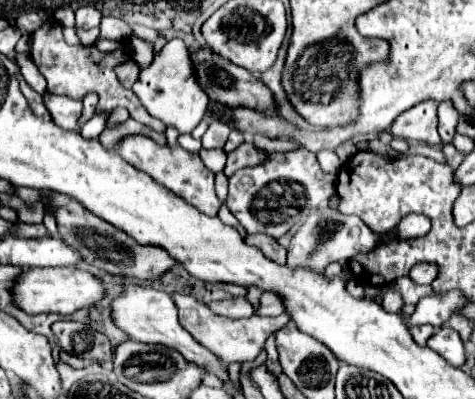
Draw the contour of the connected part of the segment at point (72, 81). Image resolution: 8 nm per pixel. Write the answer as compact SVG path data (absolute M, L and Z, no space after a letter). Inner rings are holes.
M46 22L38 30L32 32L30 56L32 56L34 64L38 66L38 70L42 72L42 76L46 78L50 94L62 94L62 96L70 96L74 100L82 100L88 92L94 92L94 94L98 94L98 106L96 106L98 114L112 112L114 108L122 106L130 112L130 118L150 126L152 130L156 130L160 134L166 132L166 126L162 122L156 122L156 118L152 118L144 110L144 106L140 104L136 94L132 90L124 90L114 74L116 62L124 62L124 58L128 58L124 46L114 52L98 52L94 46L70 46L64 40L62 24Z

